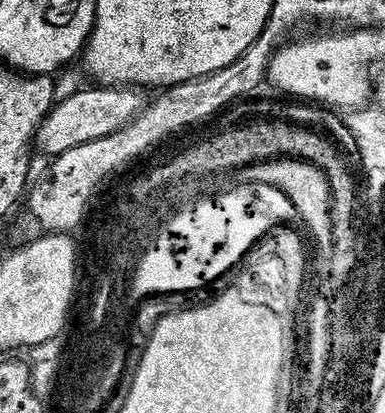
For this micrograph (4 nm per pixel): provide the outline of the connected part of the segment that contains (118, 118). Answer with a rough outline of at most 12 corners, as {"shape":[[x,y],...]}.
{"shape":[[128,85],[58,98],[37,126],[52,157],[107,137],[143,109]]}

